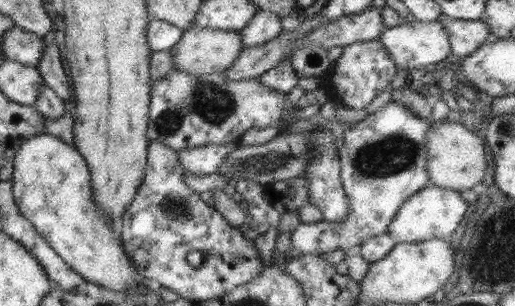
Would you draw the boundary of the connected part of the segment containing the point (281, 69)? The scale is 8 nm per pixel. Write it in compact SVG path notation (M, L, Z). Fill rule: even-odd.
M283 60L278 66L265 71L265 73L262 73L257 78L261 80L261 84L265 84L272 91L288 93L287 99L293 104L300 102L307 94L297 85L300 77L293 69L291 60Z

